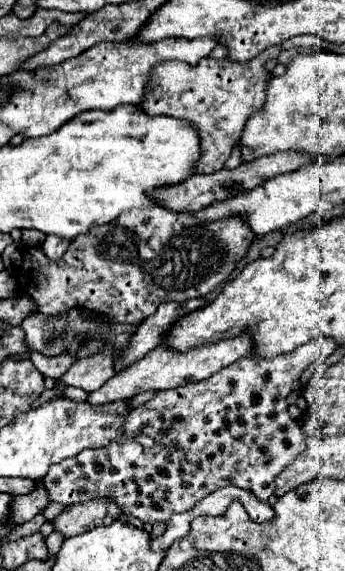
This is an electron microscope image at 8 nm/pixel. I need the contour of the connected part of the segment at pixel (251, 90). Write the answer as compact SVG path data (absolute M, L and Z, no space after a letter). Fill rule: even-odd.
M280 45L270 47L248 63L232 63L228 59L216 61L206 57L190 67L184 61L160 61L150 71L144 101L138 107L148 115L172 115L190 121L200 137L200 159L194 171L208 175L216 173L224 167L234 145L240 141L244 123L252 113L262 109L266 101L266 85L272 77L264 65L268 59L276 59L280 51Z

